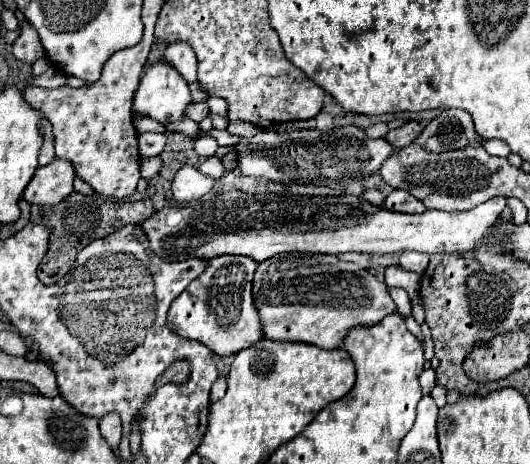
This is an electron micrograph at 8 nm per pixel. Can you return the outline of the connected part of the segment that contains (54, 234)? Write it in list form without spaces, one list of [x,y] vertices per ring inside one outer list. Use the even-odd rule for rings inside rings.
[[[73,194],[73,202],[59,202],[55,206],[31,206],[31,222],[43,224],[51,232],[49,250],[47,256],[43,256],[39,264],[39,280],[43,284],[55,284],[59,282],[75,264],[77,252],[87,246],[87,242],[93,242],[97,238],[105,238],[113,234],[117,228],[123,228],[127,224],[139,224],[147,220],[147,216],[153,214],[153,202],[139,200],[139,202],[109,202],[99,196],[81,196]]]

